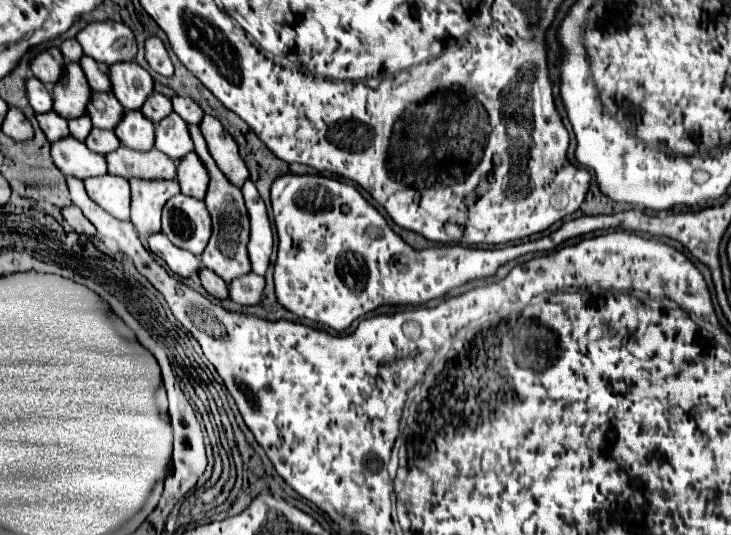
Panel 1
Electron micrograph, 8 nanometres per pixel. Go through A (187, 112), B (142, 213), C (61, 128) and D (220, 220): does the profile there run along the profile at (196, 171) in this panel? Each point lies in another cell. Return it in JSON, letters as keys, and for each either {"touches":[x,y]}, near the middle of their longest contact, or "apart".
{"A":"apart","B":{"touches":[178,185]},"C":"apart","D":{"touches":[206,171]}}

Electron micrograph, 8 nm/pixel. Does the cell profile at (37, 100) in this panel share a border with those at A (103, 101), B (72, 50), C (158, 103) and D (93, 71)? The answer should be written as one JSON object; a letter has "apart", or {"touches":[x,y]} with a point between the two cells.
{"A":"apart","B":"apart","C":"apart","D":"apart"}

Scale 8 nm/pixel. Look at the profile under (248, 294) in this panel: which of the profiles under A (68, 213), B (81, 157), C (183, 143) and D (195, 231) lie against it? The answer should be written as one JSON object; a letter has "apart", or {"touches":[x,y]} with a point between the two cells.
{"A":"apart","B":"apart","C":"apart","D":"apart"}

